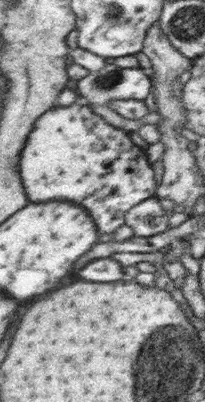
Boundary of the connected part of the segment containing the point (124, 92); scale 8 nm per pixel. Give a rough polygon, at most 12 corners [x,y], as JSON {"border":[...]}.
{"border":[[111,61],[73,88],[83,103],[145,100],[148,70]]}

